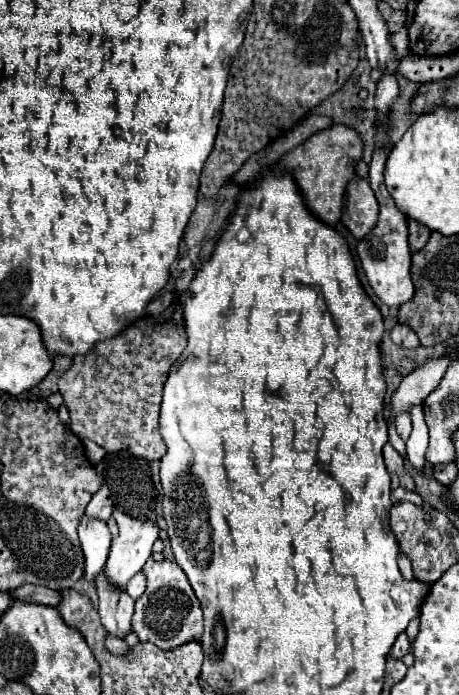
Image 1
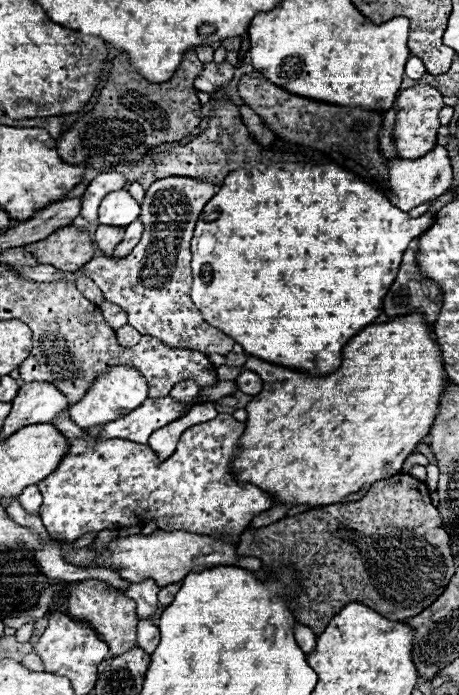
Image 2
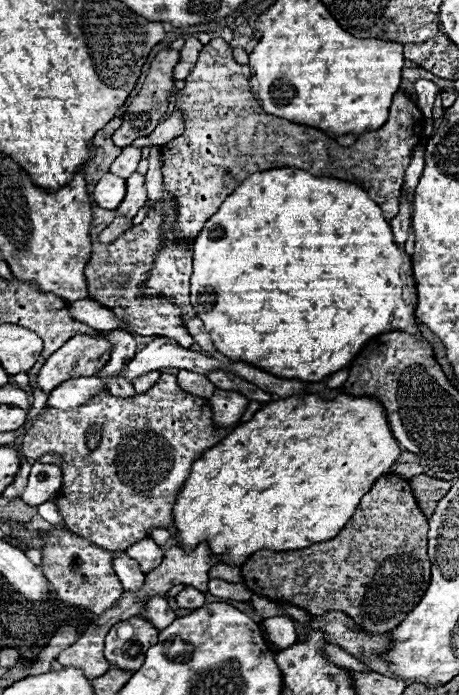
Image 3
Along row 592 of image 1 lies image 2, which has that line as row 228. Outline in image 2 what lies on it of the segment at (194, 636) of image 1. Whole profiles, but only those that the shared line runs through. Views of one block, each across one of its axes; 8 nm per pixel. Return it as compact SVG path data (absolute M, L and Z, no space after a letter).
M170 176L156 180L148 190L142 200L142 212L140 220L144 222L144 232L136 248L122 260L98 256L90 260L90 264L84 266L86 276L98 284L98 288L104 292L104 298L110 300L112 304L118 304L126 314L128 314L128 324L134 326L140 334L150 334L154 338L160 338L164 344L174 346L174 348L190 348L198 350L202 354L222 354L226 356L234 340L220 332L218 328L212 328L210 324L204 322L202 314L194 306L190 298L192 290L192 268L190 268L190 240L192 232L196 226L196 220L204 208L204 204L214 196L214 186L206 184L204 180L194 180L194 178L180 178L180 176Z

